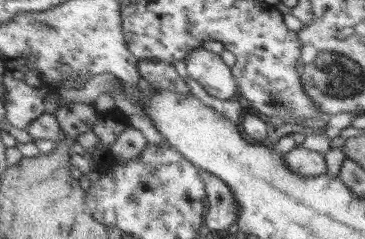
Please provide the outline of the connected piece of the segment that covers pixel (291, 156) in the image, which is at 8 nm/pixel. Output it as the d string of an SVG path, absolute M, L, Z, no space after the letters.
M296 146L291 151L283 154L283 158L285 158L285 166L287 166L293 174L303 176L303 178L321 176L321 174L326 174L327 172L325 156L301 146Z

